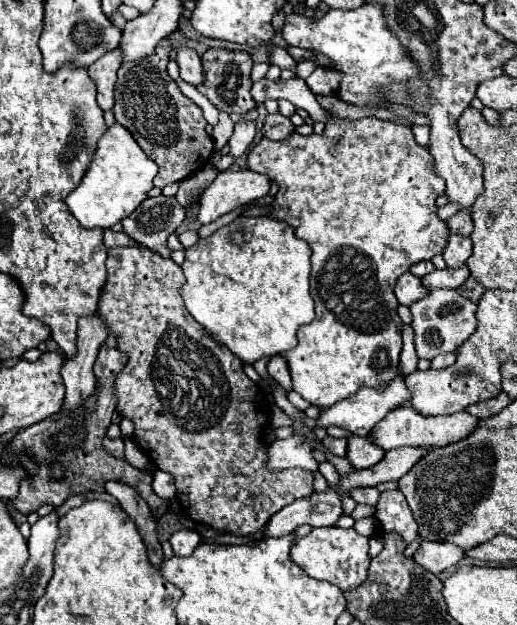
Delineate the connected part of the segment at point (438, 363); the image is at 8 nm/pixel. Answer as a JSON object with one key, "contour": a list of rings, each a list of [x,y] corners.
{"contour":[[[441,353],[431,361],[431,367],[433,369],[443,369],[443,367],[453,365],[455,361],[457,361],[457,353]]]}

